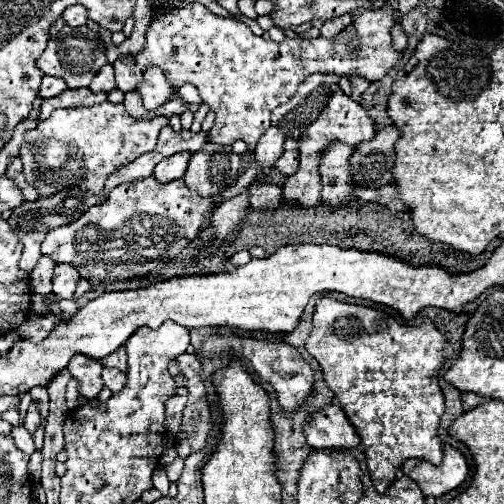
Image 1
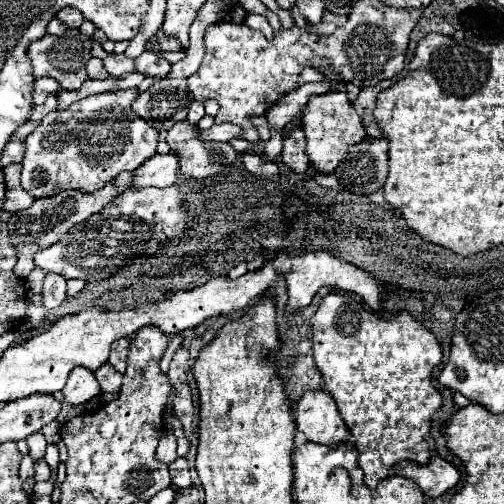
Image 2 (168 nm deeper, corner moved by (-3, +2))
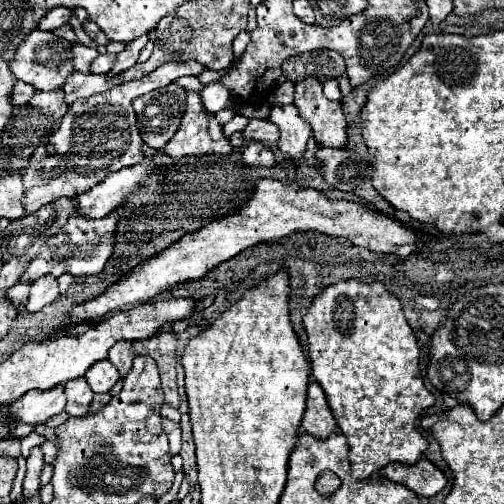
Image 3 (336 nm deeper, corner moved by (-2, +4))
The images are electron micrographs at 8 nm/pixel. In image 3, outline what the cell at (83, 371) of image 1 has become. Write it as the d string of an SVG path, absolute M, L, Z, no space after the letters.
M83 377L67 381L65 383L65 395L67 395L67 407L65 407L67 415L83 417L89 413L89 405L93 401L93 391Z

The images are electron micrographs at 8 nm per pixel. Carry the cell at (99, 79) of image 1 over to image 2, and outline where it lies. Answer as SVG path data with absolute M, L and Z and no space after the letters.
M92 57L92 59L88 61L86 71L88 71L88 77L90 77L90 79L106 79L106 77L110 77L108 71L104 69L102 59L96 59L96 57Z

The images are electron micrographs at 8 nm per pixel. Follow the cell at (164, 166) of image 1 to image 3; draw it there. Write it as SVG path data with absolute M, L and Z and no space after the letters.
M145 157L145 161L139 167L127 167L123 171L117 171L115 175L107 175L107 179L87 193L75 195L77 203L77 215L85 219L101 219L109 215L125 197L129 191L137 189L143 179L153 171L151 157Z

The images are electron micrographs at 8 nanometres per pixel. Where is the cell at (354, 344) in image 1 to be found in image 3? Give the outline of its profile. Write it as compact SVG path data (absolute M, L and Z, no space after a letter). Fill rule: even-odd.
M347 279L327 285L305 313L305 331L311 357L311 373L323 387L327 403L335 415L341 433L347 437L351 475L355 479L369 479L389 463L413 465L427 449L427 441L415 429L419 413L435 403L435 397L425 389L419 371L417 339L403 315L399 299L385 289L381 281L361 283ZM343 283L349 289L343 289Z

